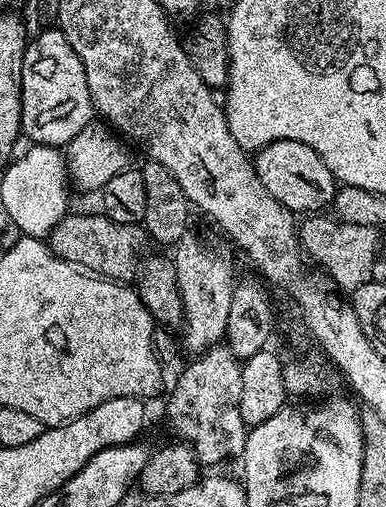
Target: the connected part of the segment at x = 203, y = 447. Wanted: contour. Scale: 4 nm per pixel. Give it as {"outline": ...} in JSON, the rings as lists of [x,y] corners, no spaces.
{"outline":[[[226,345],[211,347],[197,354],[196,359],[176,379],[172,392],[168,395],[168,423],[172,426],[173,436],[179,437],[194,449],[196,459],[205,468],[215,463],[224,463],[231,455],[243,456],[248,440],[249,428],[242,421],[240,402],[242,401],[242,363]]]}

